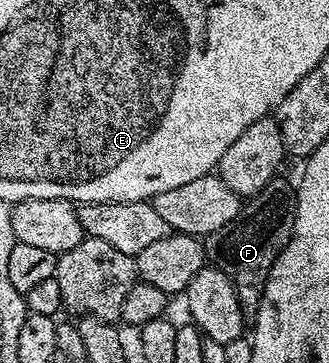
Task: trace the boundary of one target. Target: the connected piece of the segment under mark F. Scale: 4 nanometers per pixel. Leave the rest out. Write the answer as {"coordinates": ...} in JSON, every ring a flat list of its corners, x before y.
{"coordinates":[[274,178,271,182,267,182,267,186,263,186,263,190,259,190,242,203,241,212,236,218,227,222,227,226,219,226,219,230,215,230,203,240,208,263,214,268,223,270,223,274,227,274,233,279,241,312,249,322,256,320,259,314,259,306,263,302,263,290,267,286,271,266,275,266,275,258,279,258,279,254,287,246,295,226,297,194,292,183,289,185,287,181,281,179]]}

